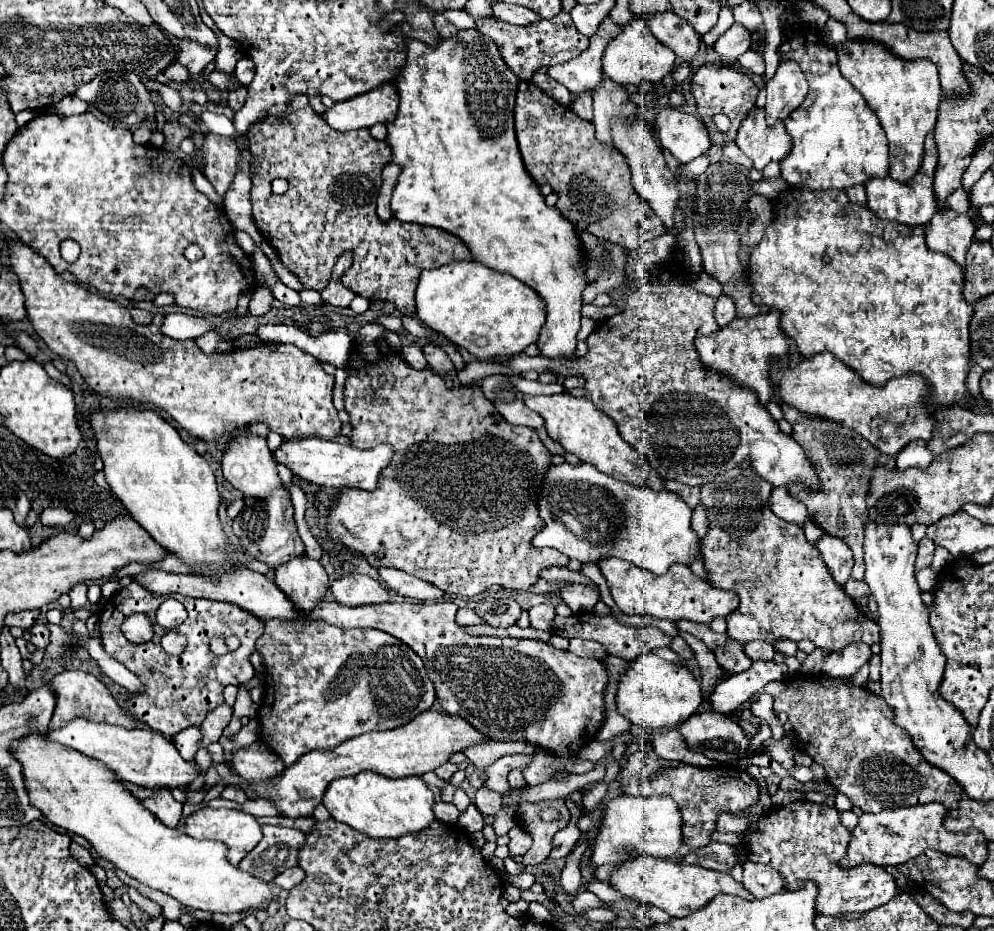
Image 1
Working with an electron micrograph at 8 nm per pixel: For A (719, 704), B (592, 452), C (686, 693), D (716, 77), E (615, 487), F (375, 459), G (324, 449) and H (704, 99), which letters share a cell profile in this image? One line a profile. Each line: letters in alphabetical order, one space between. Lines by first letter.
A
B
C
D H
E
F G

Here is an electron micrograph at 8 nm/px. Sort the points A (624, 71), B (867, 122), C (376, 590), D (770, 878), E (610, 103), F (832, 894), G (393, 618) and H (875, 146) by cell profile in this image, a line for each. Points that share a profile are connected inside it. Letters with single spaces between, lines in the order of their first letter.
A
B H
C
D
E
F
G

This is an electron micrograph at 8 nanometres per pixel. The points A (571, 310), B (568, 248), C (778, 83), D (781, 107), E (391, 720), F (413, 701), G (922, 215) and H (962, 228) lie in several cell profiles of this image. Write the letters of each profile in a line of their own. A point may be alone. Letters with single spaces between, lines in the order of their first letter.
A B
C D
E F
G
H

